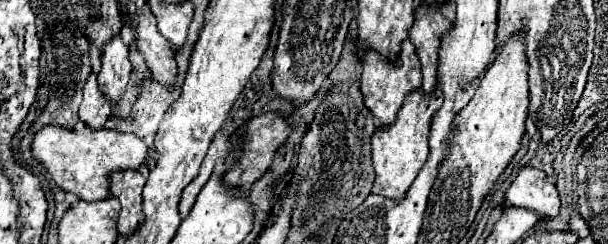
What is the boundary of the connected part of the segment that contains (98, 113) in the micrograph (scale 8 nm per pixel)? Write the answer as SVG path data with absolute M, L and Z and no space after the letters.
M90 73L84 85L84 101L80 105L80 119L92 127L92 129L102 129L106 127L106 121L112 113L112 103L100 93L96 73Z

